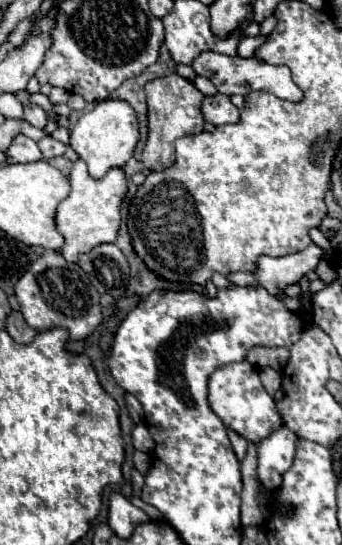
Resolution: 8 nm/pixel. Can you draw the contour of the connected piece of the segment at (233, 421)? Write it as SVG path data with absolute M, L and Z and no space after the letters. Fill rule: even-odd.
M237 361L215 369L209 377L209 405L213 413L225 423L225 427L233 429L247 441L259 443L277 431L283 425L283 419L277 411L273 397L265 391L257 369L247 361Z

